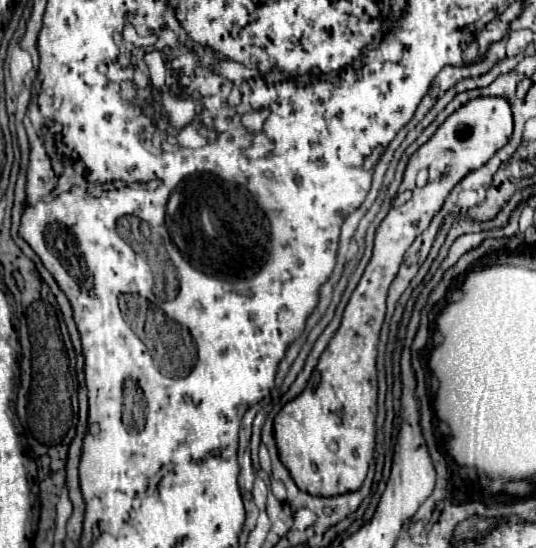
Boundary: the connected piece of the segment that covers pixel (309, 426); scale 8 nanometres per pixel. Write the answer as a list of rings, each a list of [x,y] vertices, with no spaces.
[[[478,97],[452,113],[438,127],[432,139],[410,157],[402,183],[414,183],[420,169],[428,169],[428,183],[420,189],[414,187],[414,197],[402,207],[390,209],[386,219],[380,223],[374,241],[374,255],[344,309],[340,329],[316,365],[314,377],[306,389],[296,399],[286,403],[274,417],[278,455],[300,491],[318,497],[334,497],[358,491],[358,487],[362,487],[374,453],[378,391],[376,347],[380,337],[378,331],[384,323],[388,287],[400,269],[406,249],[430,225],[432,217],[442,209],[454,185],[470,171],[476,171],[488,163],[490,157],[510,141],[512,129],[512,111],[506,99]]]

